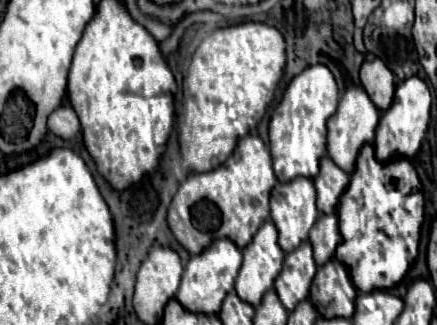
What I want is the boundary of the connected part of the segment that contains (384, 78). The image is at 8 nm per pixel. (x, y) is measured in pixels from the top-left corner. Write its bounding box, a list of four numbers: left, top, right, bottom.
[361,58,395,110]

